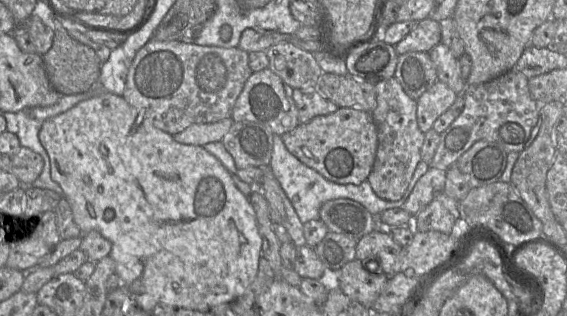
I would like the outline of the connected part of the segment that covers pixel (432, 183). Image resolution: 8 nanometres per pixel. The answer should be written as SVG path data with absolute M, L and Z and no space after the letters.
M429 167L426 173L417 181L402 208L411 216L416 216L437 195L444 191L445 182L446 170Z

